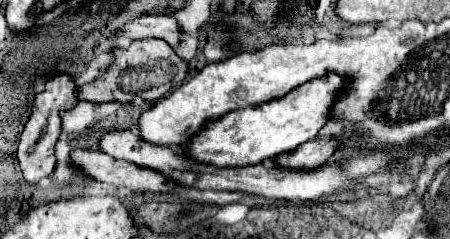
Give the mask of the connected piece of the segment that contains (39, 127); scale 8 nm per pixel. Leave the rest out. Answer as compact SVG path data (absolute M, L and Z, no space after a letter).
M61 74L55 76L53 80L49 80L45 84L45 90L37 94L35 98L35 106L33 106L33 114L21 134L19 146L17 146L17 160L23 172L23 178L27 184L39 184L43 178L49 178L55 170L55 156L53 156L53 148L57 142L57 136L61 132L61 118L59 112L61 110L69 110L71 106L77 104L77 96L75 96L75 82L71 76Z

